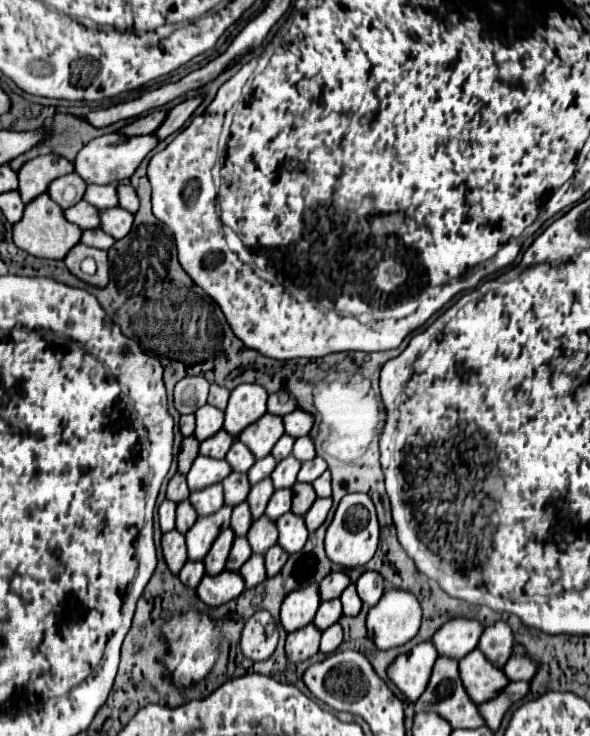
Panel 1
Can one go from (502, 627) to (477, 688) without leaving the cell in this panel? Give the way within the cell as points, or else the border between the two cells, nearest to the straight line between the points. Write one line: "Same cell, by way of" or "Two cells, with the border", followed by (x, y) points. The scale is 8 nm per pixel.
Two cells, with the border (478, 647), (484, 653), (484, 656), (490, 659), (490, 662), (492, 662), (492, 664), (495, 664), (496, 666), (503, 668)

